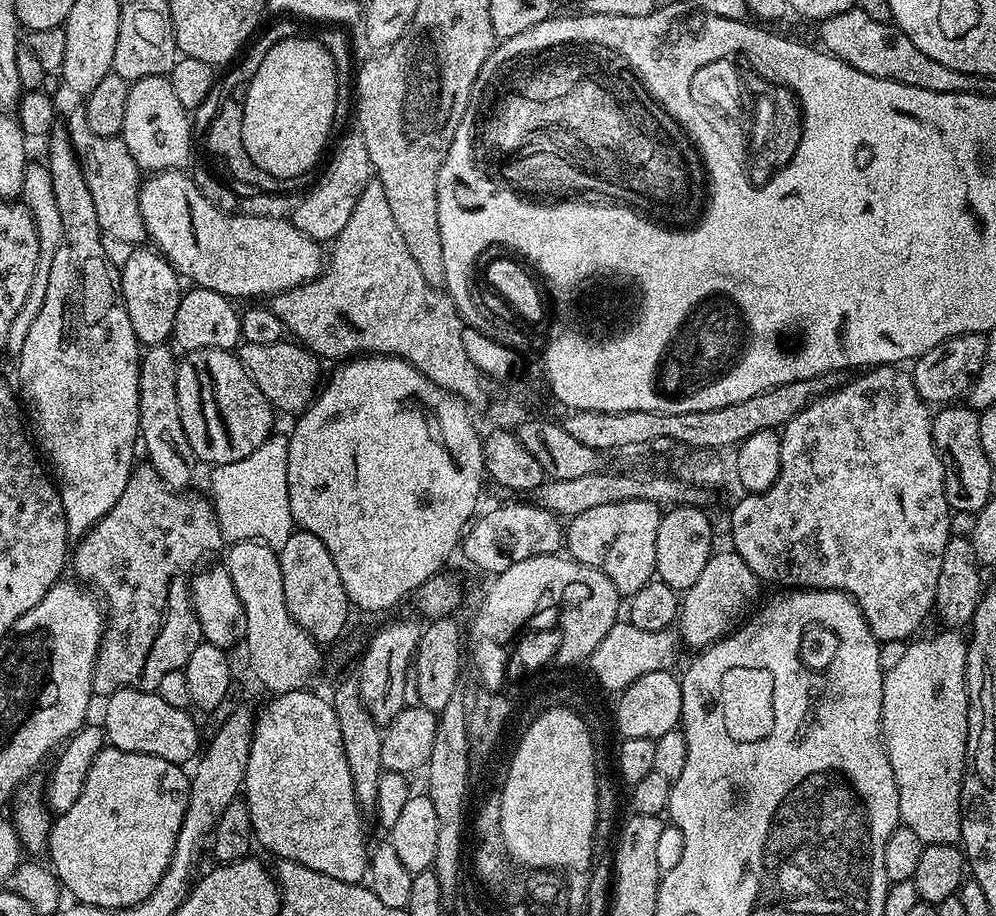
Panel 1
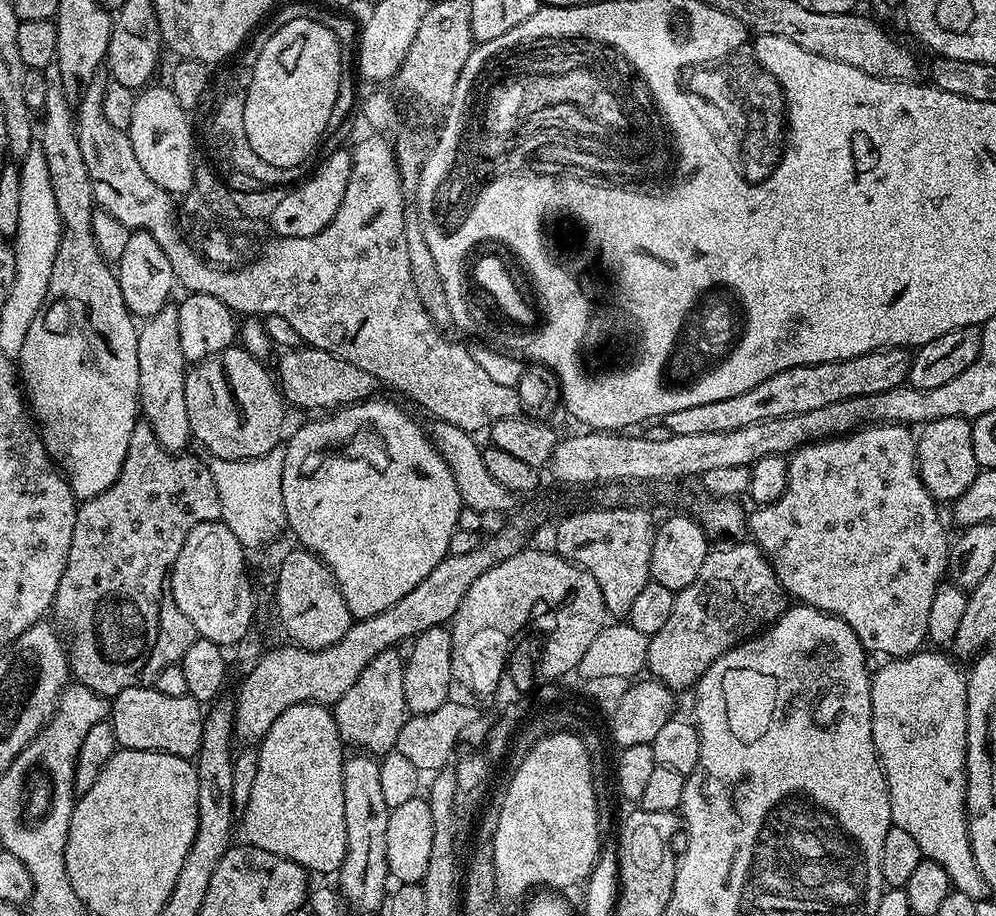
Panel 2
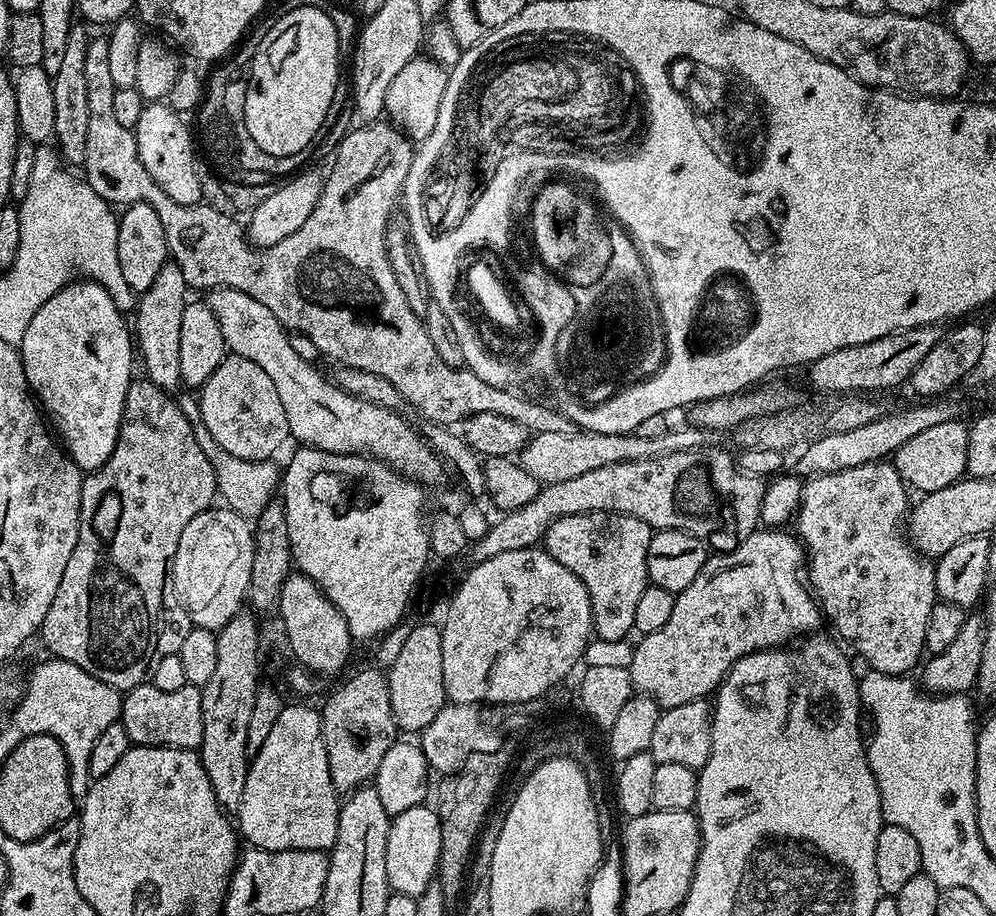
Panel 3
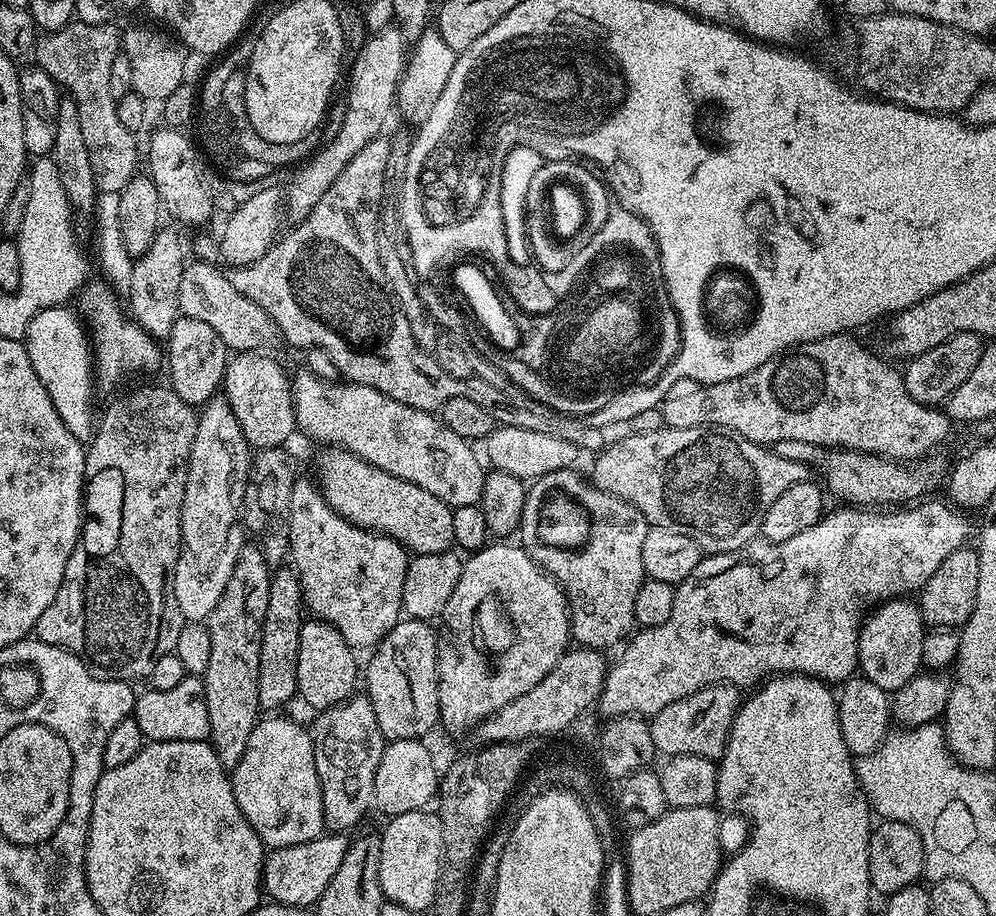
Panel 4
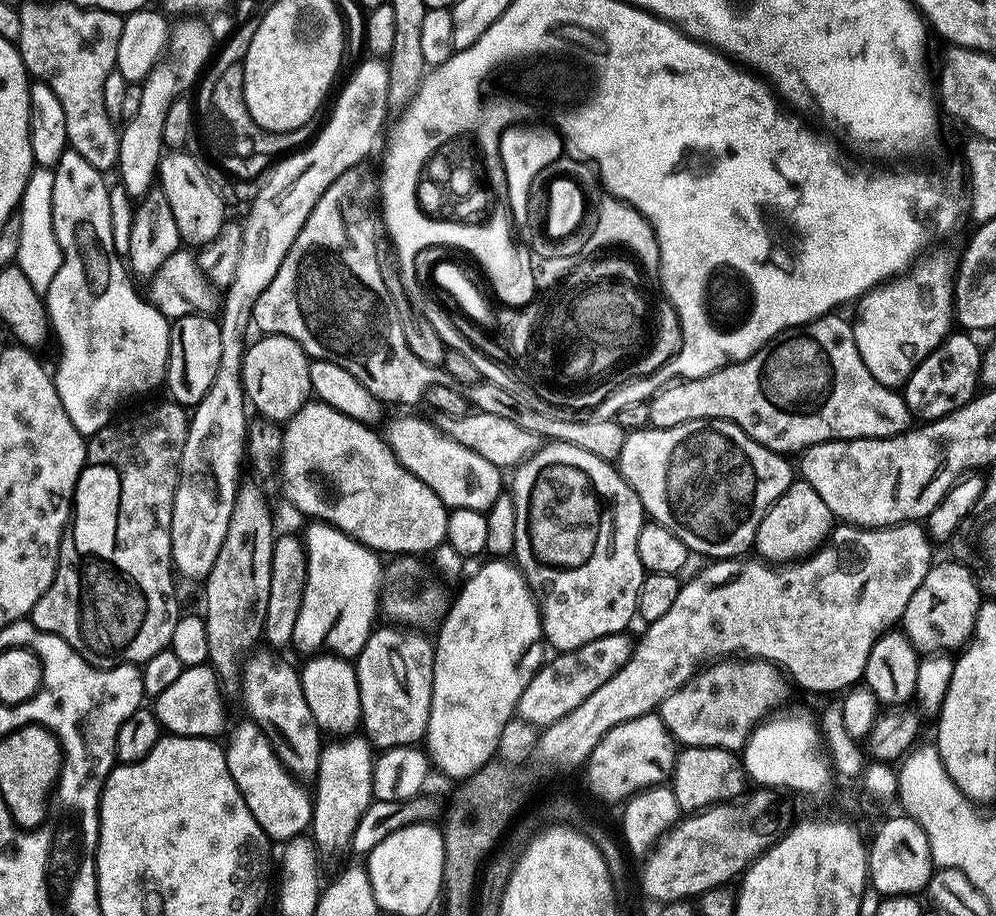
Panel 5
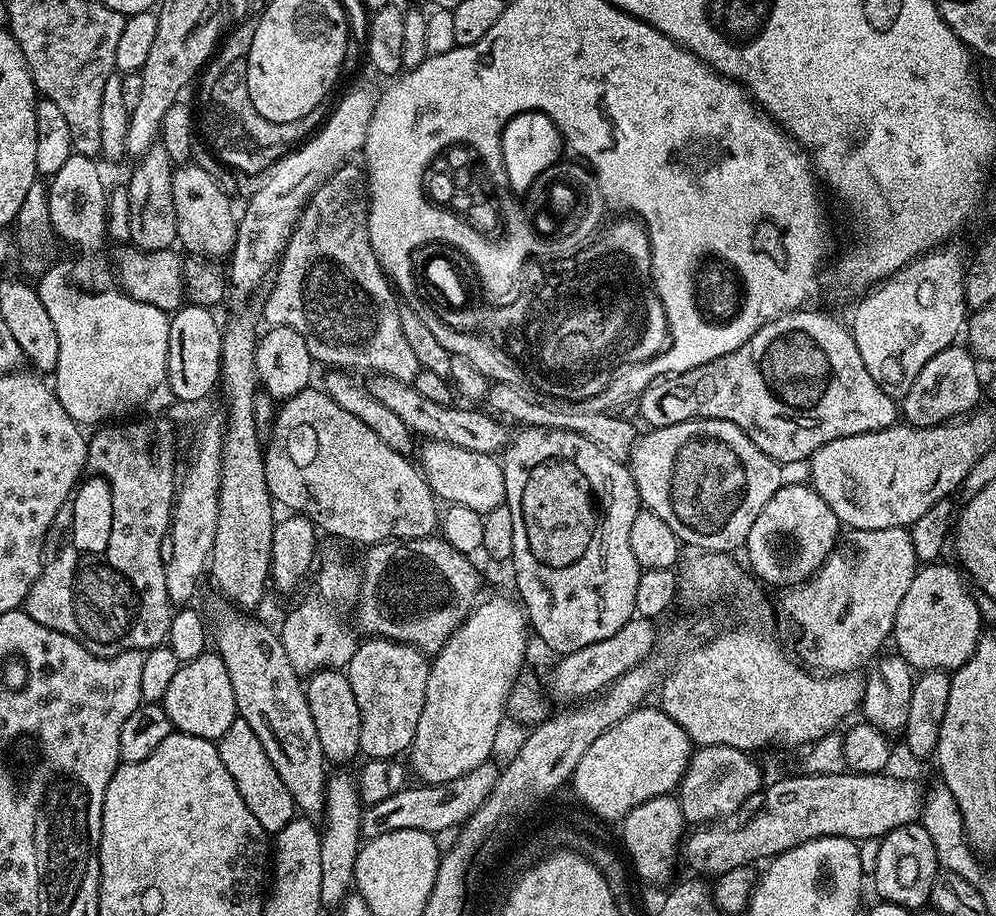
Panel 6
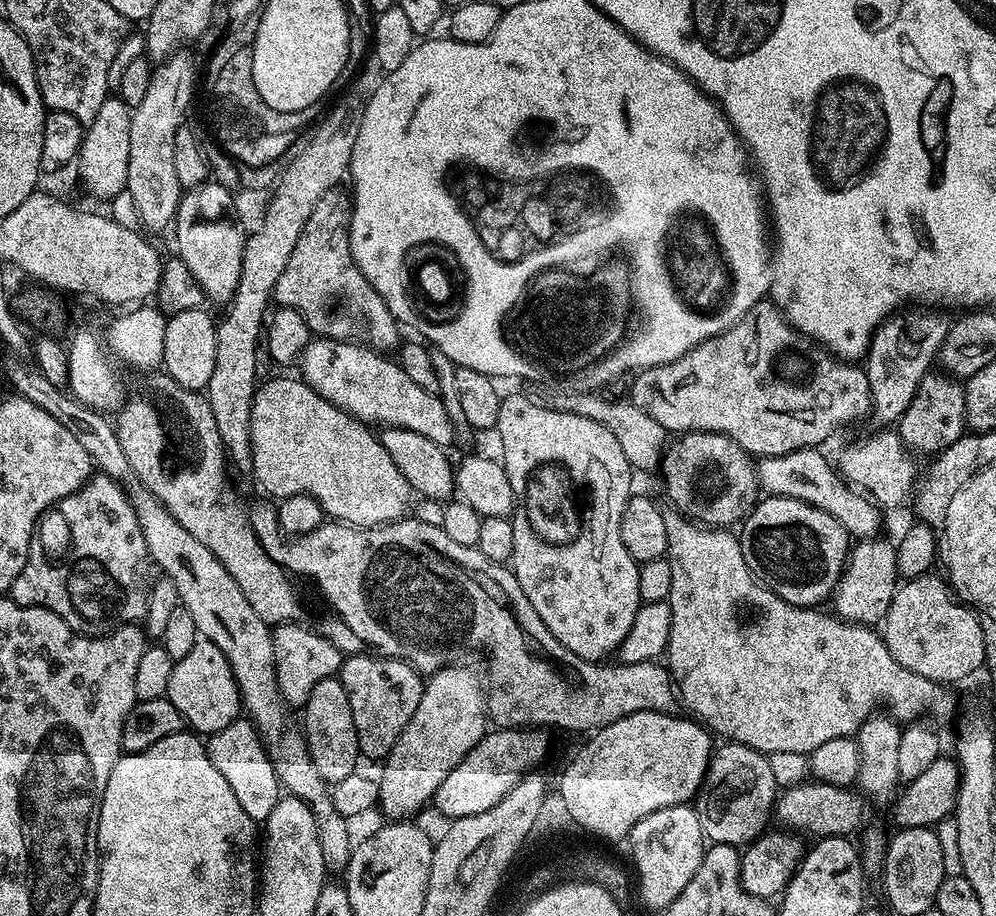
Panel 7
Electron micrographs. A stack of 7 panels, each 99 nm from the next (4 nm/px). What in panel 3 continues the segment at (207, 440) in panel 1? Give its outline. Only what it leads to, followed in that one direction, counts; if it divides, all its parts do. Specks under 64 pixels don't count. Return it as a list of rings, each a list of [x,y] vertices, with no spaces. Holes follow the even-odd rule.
[[[225,355],[218,370],[198,389],[198,399],[206,430],[234,458],[272,460],[284,440],[289,439],[286,410],[282,410],[278,389],[270,382],[266,370],[258,362],[250,362],[250,358]]]

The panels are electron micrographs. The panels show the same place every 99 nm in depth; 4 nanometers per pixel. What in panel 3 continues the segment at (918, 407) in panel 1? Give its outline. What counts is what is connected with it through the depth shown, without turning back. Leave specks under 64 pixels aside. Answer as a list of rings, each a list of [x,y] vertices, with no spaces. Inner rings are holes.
[[[875,462],[872,464],[863,464],[854,466],[850,470],[838,470],[832,474],[822,474],[804,480],[804,489],[800,499],[800,509],[795,514],[794,527],[795,535],[801,544],[804,545],[806,553],[806,580],[810,585],[810,591],[816,597],[820,611],[830,623],[836,627],[835,635],[841,641],[849,640],[852,643],[851,651],[861,656],[870,667],[876,672],[881,672],[884,678],[890,676],[902,676],[911,673],[921,663],[926,649],[926,622],[930,622],[930,610],[938,603],[936,594],[936,565],[927,556],[917,552],[912,547],[906,535],[906,521],[910,511],[909,489],[906,487],[904,479],[898,474],[895,463]]]

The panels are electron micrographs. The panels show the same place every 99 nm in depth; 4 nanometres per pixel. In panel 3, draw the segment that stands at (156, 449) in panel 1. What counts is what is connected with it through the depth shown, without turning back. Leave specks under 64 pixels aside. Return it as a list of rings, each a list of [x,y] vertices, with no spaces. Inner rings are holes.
[[[171,262],[158,270],[158,278],[146,291],[139,293],[134,309],[134,344],[138,349],[138,360],[144,363],[143,375],[164,392],[175,393],[181,387],[178,366],[178,341],[182,330],[182,310],[190,302],[190,289],[182,270]]]

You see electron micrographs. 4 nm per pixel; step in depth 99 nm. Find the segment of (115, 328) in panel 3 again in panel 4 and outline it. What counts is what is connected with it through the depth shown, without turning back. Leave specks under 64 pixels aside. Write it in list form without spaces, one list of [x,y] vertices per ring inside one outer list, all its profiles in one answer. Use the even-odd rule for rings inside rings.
[[[61,306],[42,310],[30,322],[22,343],[24,349],[30,354],[30,366],[34,366],[34,374],[38,374],[38,382],[46,386],[46,394],[50,394],[50,402],[54,402],[54,410],[58,410],[62,422],[66,422],[66,430],[70,430],[74,438],[84,442],[94,432],[93,345],[90,343],[90,332],[85,321],[70,309],[71,307]]]

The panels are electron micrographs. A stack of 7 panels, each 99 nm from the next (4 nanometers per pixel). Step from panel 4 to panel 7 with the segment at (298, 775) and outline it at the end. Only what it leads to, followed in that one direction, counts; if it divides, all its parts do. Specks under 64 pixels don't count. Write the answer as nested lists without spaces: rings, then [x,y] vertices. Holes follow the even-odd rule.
[[[238,718],[230,722],[230,726],[211,733],[207,737],[206,747],[210,762],[214,762],[214,767],[220,771],[222,778],[226,778],[226,783],[230,785],[230,790],[234,790],[242,810],[246,810],[246,814],[250,814],[250,818],[257,822],[268,820],[270,810],[274,810],[274,806],[282,799],[282,789],[268,751],[251,720]]]

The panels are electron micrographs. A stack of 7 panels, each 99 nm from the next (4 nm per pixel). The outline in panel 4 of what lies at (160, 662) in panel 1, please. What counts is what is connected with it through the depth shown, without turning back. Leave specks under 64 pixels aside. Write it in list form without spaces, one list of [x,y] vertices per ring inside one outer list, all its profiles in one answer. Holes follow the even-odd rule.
[[[171,387],[136,388],[133,392],[118,397],[105,410],[104,417],[101,420],[99,417],[98,427],[87,445],[84,471],[90,475],[84,486],[84,499],[82,501],[82,512],[86,519],[80,529],[80,538],[76,541],[76,549],[70,554],[70,562],[66,562],[66,574],[62,578],[62,586],[58,586],[58,594],[54,594],[54,602],[50,602],[50,606],[46,606],[42,618],[38,618],[34,636],[35,639],[46,642],[50,646],[65,648],[70,654],[77,656],[99,680],[143,681],[150,674],[150,670],[154,670],[158,658],[162,658],[168,652],[176,651],[178,630],[182,630],[186,621],[175,602],[172,575],[182,547],[180,515],[182,514],[183,491],[186,490],[188,459],[190,458],[191,446],[194,443],[197,417],[197,409],[191,404],[182,402],[182,398],[178,398],[178,394],[173,392]]]

